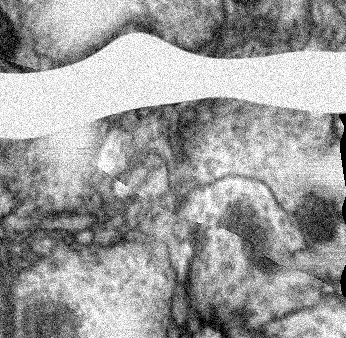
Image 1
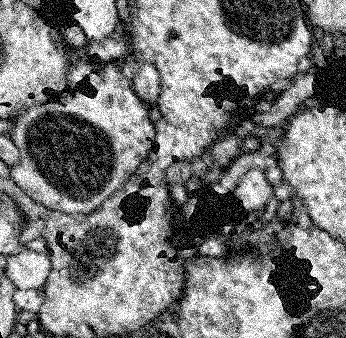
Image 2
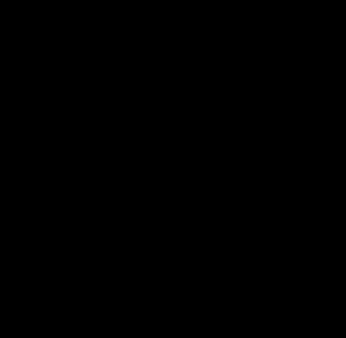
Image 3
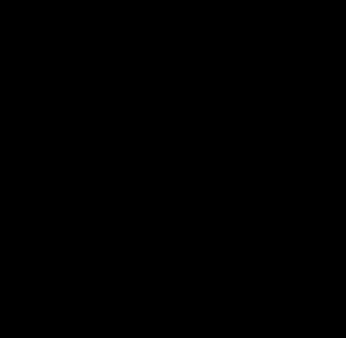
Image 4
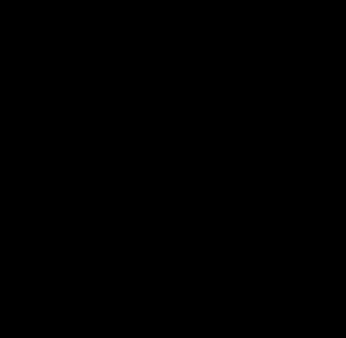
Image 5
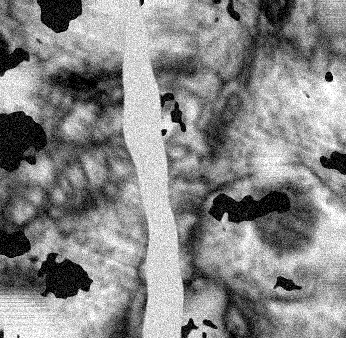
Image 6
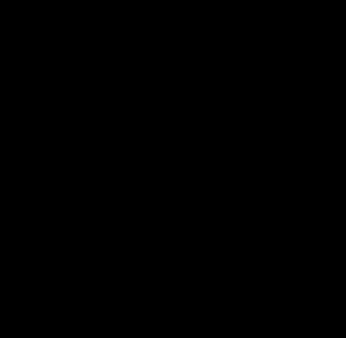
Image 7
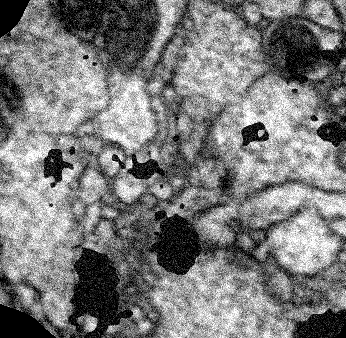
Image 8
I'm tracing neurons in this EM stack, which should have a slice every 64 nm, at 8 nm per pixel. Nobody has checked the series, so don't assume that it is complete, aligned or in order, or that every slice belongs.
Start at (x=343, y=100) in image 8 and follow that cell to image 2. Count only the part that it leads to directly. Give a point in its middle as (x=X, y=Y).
(x=6, y=150)

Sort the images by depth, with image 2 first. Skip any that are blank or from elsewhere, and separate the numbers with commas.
2, 6, 1, 8

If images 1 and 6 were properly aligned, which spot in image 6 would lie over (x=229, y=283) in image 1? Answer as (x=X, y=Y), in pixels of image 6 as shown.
(x=236, y=249)

